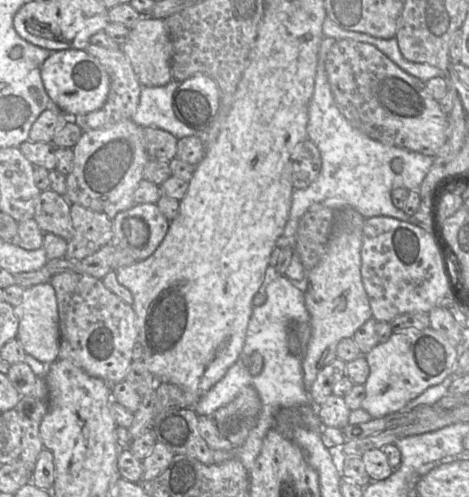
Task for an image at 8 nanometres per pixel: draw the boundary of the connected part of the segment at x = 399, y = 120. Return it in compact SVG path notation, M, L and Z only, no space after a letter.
M351 39L336 40L325 70L334 101L348 122L385 145L435 157L448 138L448 116L420 79L408 74L380 50Z

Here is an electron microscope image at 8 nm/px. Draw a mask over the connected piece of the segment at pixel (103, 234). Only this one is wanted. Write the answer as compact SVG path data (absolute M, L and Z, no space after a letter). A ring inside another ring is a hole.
M71 204L70 216L74 235L68 242L67 259L81 261L113 242L113 219L106 214Z

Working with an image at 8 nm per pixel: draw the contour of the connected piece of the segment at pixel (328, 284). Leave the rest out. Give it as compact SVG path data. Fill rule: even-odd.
M341 208L335 212L326 252L320 262L307 272L305 306L310 314L311 337L307 351L301 360L304 388L310 392L318 373L337 358L336 348L345 338L353 338L355 332L372 318L372 310L365 291L362 276L362 239L365 218L353 208Z

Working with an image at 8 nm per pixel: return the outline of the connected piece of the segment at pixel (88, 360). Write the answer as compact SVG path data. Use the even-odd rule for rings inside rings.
M63 272L51 276L59 315L58 359L69 360L88 375L109 385L124 381L131 363L138 331L132 305L125 303L97 279L83 272Z

